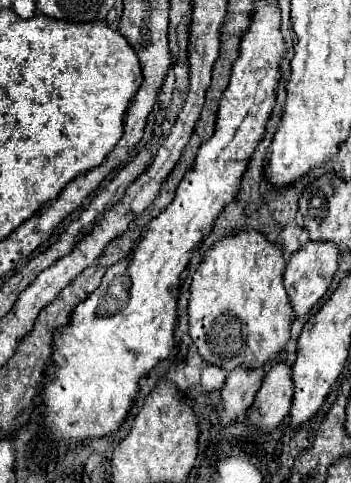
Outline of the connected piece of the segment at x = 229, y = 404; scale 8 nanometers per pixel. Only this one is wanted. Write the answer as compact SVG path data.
M236 367L234 371L230 371L222 387L224 407L220 411L220 419L224 425L238 419L254 403L256 391L260 389L264 375L266 375L264 367L256 367L256 369Z

